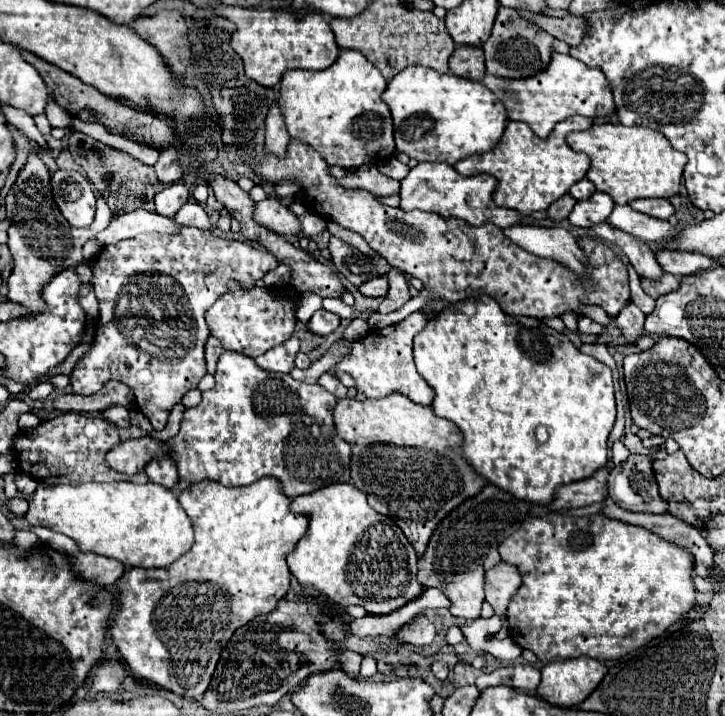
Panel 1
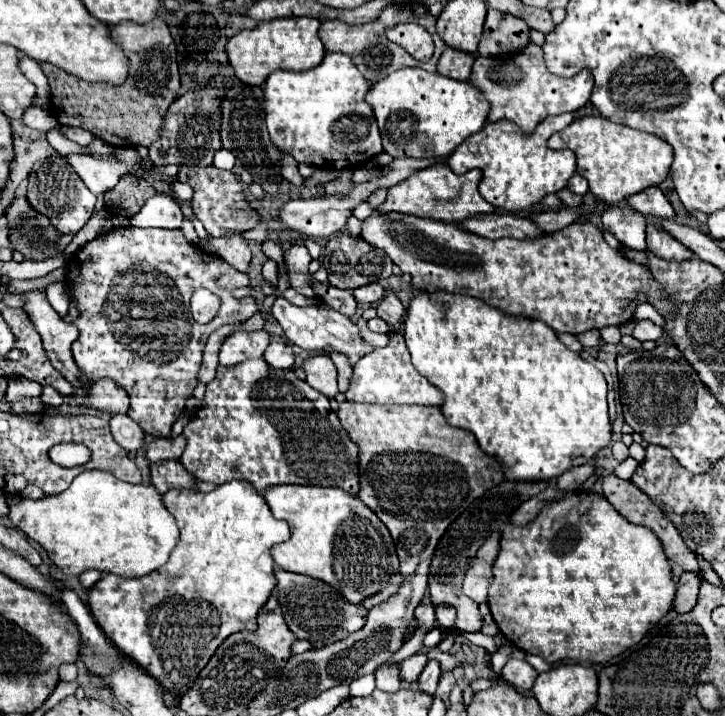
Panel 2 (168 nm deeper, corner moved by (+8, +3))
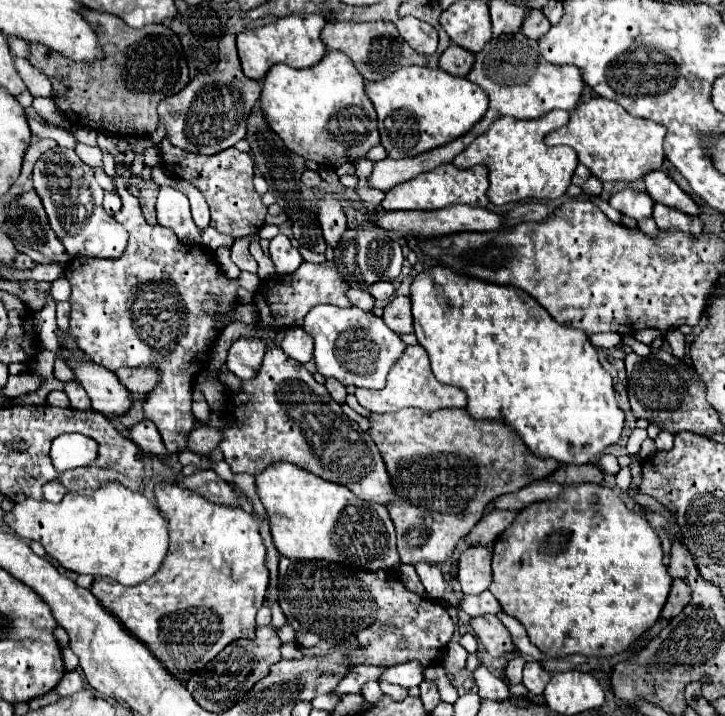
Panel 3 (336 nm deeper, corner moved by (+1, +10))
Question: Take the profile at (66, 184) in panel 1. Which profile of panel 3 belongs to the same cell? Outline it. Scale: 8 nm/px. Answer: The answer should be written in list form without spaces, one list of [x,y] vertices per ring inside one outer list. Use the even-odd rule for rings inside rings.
[[[56,146],[44,152],[34,166],[32,180],[48,214],[50,226],[70,256],[114,258],[124,252],[126,230],[112,216],[102,212],[102,188],[98,186],[90,166],[86,166],[74,150]]]

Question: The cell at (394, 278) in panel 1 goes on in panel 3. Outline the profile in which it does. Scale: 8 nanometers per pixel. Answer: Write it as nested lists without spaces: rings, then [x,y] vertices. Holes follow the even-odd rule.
[[[396,296],[384,306],[384,324],[392,328],[396,334],[410,334],[412,328],[412,314],[410,314],[410,298]]]

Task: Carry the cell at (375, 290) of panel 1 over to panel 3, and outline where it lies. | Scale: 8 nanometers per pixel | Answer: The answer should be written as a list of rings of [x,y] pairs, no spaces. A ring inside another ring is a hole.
[[[380,280],[380,282],[374,282],[374,284],[368,288],[368,292],[370,292],[376,300],[384,302],[384,300],[388,300],[388,298],[394,296],[394,286],[392,286],[392,282],[388,282],[388,280]]]

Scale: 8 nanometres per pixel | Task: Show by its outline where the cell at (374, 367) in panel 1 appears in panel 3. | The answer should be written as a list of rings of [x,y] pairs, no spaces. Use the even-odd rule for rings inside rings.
[[[420,344],[406,346],[404,354],[390,368],[388,378],[386,378],[386,386],[382,390],[356,388],[354,394],[366,410],[376,412],[376,414],[396,412],[398,408],[406,408],[406,406],[414,406],[414,408],[422,408],[422,410],[438,410],[438,408],[446,408],[446,406],[454,406],[454,408],[464,408],[466,406],[466,394],[460,388],[440,384],[434,378],[432,370],[430,370],[428,354],[424,352],[424,348]]]

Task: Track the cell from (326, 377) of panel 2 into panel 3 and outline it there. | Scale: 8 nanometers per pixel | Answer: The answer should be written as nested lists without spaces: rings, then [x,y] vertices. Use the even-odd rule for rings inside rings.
[[[326,378],[326,384],[324,384],[324,386],[328,388],[330,396],[332,396],[338,404],[344,402],[344,398],[346,398],[346,388],[344,388],[336,378]]]

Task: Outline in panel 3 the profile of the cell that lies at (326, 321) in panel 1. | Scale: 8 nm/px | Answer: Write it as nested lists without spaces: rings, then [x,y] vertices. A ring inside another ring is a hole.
[[[318,304],[306,314],[302,328],[314,338],[314,360],[318,372],[326,378],[332,376],[340,380],[344,386],[382,388],[390,364],[394,364],[398,354],[406,348],[400,336],[394,334],[382,318],[356,306],[338,308],[332,304]]]

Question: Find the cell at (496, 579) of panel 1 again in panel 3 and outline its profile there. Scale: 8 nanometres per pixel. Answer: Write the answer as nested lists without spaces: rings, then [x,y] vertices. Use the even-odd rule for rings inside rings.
[[[472,546],[460,554],[458,582],[464,594],[480,594],[488,590],[492,580],[492,552],[484,546]]]

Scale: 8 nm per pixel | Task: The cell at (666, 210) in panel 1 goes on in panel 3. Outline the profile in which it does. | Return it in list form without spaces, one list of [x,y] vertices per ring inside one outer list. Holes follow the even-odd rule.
[[[650,172],[646,178],[644,178],[644,184],[646,184],[646,192],[650,194],[650,198],[658,204],[666,204],[670,208],[676,208],[680,212],[686,212],[690,216],[696,216],[700,214],[700,208],[696,206],[696,202],[684,194],[674,180],[670,180],[664,172]]]

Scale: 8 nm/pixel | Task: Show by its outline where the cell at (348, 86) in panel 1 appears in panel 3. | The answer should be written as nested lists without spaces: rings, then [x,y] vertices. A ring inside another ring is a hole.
[[[340,50],[326,52],[318,64],[304,70],[274,64],[264,78],[260,106],[286,148],[324,166],[354,162],[380,144],[376,110],[366,96],[364,78]]]

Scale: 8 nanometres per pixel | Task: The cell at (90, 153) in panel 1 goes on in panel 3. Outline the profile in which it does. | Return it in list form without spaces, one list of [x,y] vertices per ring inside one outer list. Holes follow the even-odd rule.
[[[144,180],[138,182],[136,186],[130,186],[128,192],[134,194],[138,200],[140,200],[140,206],[142,206],[142,212],[144,212],[144,218],[148,220],[148,224],[156,224],[156,212],[154,212],[154,204],[156,204],[156,196],[158,196],[158,184],[154,180]]]

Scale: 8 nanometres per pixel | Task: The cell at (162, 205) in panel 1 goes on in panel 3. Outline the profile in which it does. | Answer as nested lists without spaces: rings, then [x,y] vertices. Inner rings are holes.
[[[162,186],[156,200],[156,214],[158,214],[158,224],[172,228],[182,242],[186,244],[200,242],[200,228],[194,224],[190,216],[188,198],[182,192]]]

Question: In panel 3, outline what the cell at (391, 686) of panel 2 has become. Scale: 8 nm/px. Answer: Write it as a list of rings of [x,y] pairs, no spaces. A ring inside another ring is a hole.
[[[380,680],[378,684],[380,684],[382,692],[388,694],[392,700],[404,700],[406,694],[408,694],[408,690],[402,688],[402,686],[396,686],[396,684],[390,684],[390,682],[384,682],[384,680]]]

